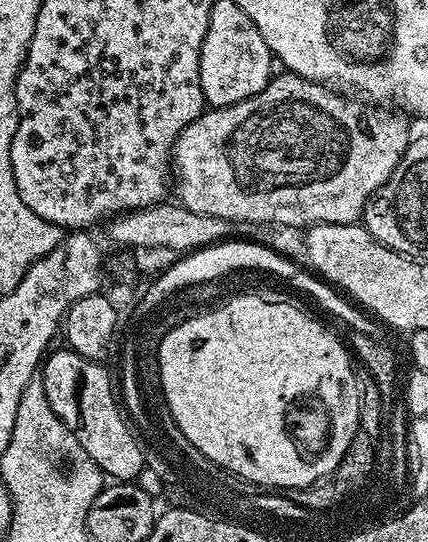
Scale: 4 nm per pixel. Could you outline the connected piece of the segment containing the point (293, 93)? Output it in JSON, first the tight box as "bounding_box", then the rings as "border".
{"bounding_box":[173,71,411,228],"border":[[[282,71],[281,76],[274,75],[259,94],[247,98],[243,102],[235,102],[226,108],[209,108],[202,112],[179,138],[173,147],[173,166],[175,169],[175,196],[187,210],[195,214],[211,214],[213,218],[232,220],[234,225],[241,224],[282,224],[285,228],[301,228],[315,224],[356,224],[364,217],[365,206],[373,199],[376,192],[391,178],[395,166],[409,149],[411,131],[409,124],[401,116],[393,112],[384,112],[384,107],[370,106],[368,103],[357,105],[355,101],[348,100],[340,91],[326,86],[316,80],[308,80],[296,76],[293,72]]]}

